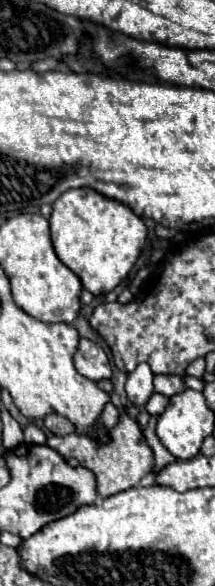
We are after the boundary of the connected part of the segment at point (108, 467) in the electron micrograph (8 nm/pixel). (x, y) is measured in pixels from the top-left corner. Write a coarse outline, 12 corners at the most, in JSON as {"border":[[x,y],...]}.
{"border":[[126,412],[96,436],[50,436],[46,444],[96,474],[112,496],[152,472],[154,454]]}

